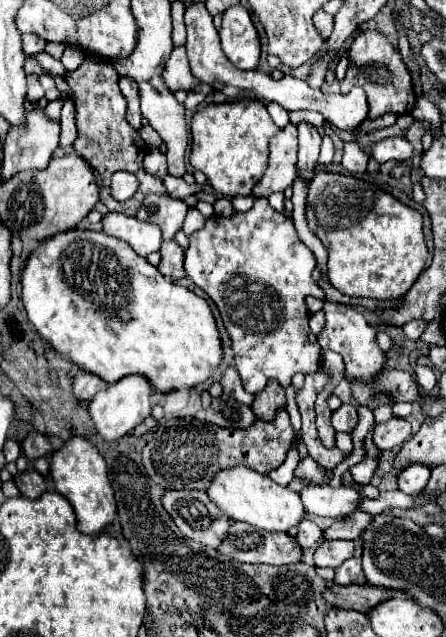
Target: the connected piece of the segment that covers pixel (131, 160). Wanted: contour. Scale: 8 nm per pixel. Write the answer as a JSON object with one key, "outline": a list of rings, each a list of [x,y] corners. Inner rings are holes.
{"outline":[[[84,60],[76,70],[64,74],[64,82],[68,84],[68,88],[72,90],[74,96],[74,104],[76,104],[76,128],[78,128],[78,138],[74,140],[74,150],[84,156],[96,170],[96,174],[102,176],[104,186],[100,188],[100,202],[108,206],[110,212],[122,212],[126,216],[136,216],[142,200],[148,194],[162,194],[166,192],[166,188],[162,186],[162,182],[150,174],[146,174],[144,170],[144,154],[148,152],[148,146],[144,144],[142,136],[138,134],[138,130],[134,130],[128,122],[126,122],[126,98],[120,92],[118,86],[118,72],[114,70],[112,64],[102,64],[102,62],[94,62],[94,60]],[[98,140],[116,140],[114,144],[108,144],[106,148],[98,150]],[[116,170],[126,170],[136,174],[140,186],[136,192],[136,198],[126,200],[126,202],[116,202],[110,196],[110,178]]]}

